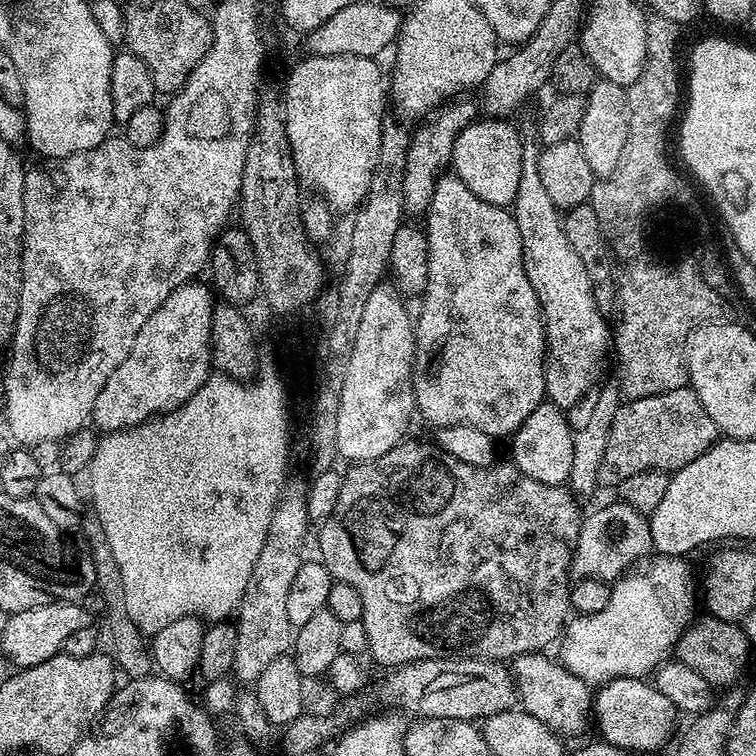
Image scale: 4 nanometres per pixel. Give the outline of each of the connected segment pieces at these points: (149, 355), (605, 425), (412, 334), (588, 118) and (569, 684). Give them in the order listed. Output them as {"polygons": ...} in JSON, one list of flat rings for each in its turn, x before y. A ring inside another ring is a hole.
{"polygons":[[[200,283,184,284,149,318,146,326,142,326,131,356,114,370,92,408,91,423,97,424,101,433,139,429,175,412,208,383,213,371,214,292,207,283]],[[525,155,522,182,518,184,516,201,510,205,510,211,518,222,518,234,522,238,524,269,542,301,549,345,560,344,556,357,554,352,546,364,546,396,564,409,568,425,572,427,574,466,570,484,577,493,588,492,596,480,600,463,605,463,608,431,622,403,617,385,607,384,608,359,611,361,614,356,614,332,610,326,608,329,603,314,596,309,592,276,580,257,583,255,570,242,550,193,542,186,540,161,535,155]],[[380,283,366,298,357,338,342,368,337,450,344,460,371,462,382,458,382,454,409,435,412,412,414,416,417,411,416,392,412,388,412,373,416,363,416,326,413,313,408,313,404,305,405,297,401,289,392,284]],[[603,78,597,79,596,85,586,97,578,135,582,154,586,154,586,162,590,162,590,170,596,177,607,178,615,174,629,151,628,135,632,132,632,124,634,117,627,87]],[[531,652,517,656,511,661,510,668,514,673,514,683,518,700,523,711,538,718,544,725,561,737,576,736,590,722,590,713,594,708,593,689,573,674,563,663,554,661,544,652],[556,663,556,664,555,664]]]}

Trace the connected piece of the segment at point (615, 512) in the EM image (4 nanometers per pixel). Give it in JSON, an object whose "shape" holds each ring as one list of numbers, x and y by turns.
{"shape":[[628,503,608,504,605,508,597,510,593,516,583,517,576,551,572,553,571,575,576,578,593,578,601,582,615,582,629,571,628,568,639,556,644,556,648,551,653,551,652,526,647,515,640,513,639,507,632,507]]}

